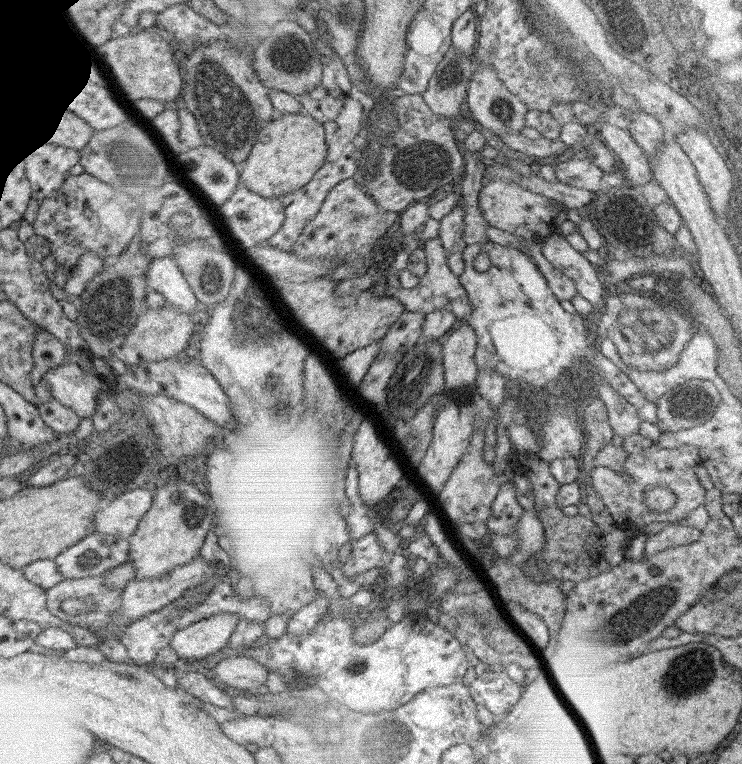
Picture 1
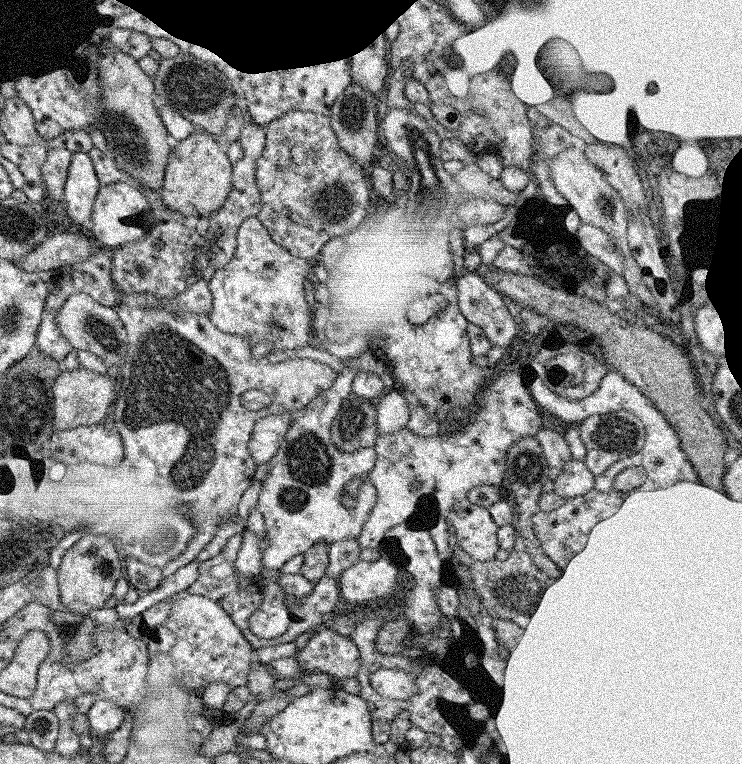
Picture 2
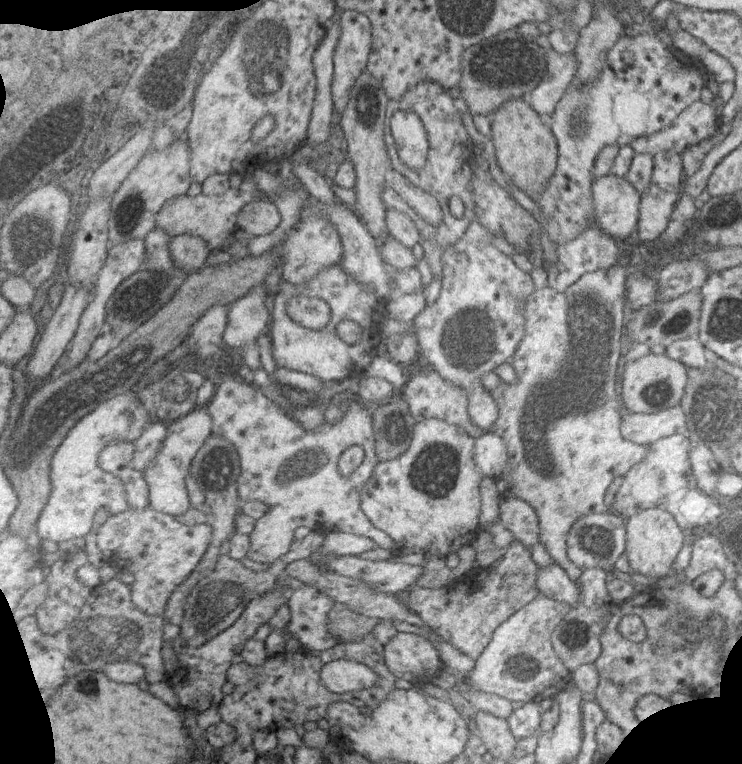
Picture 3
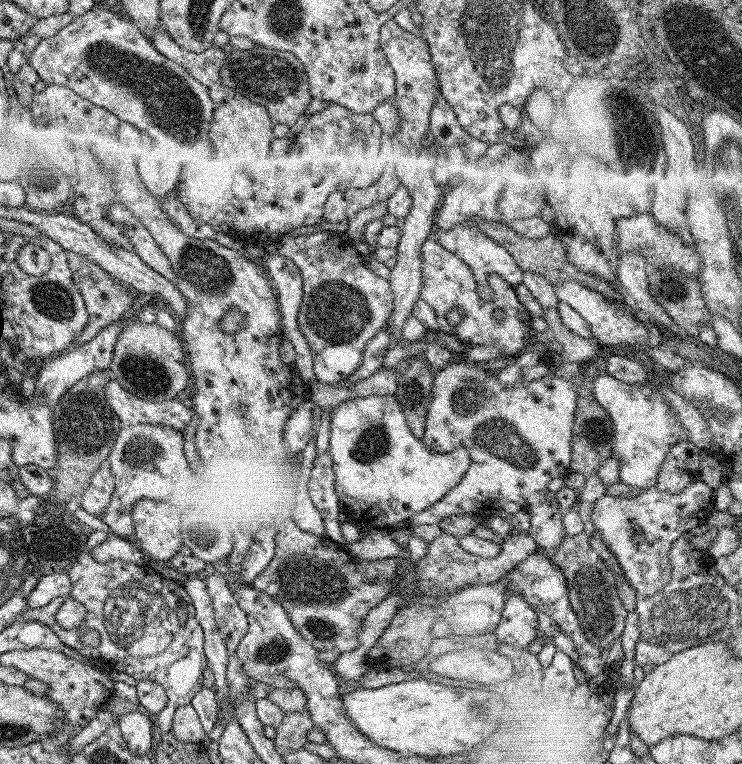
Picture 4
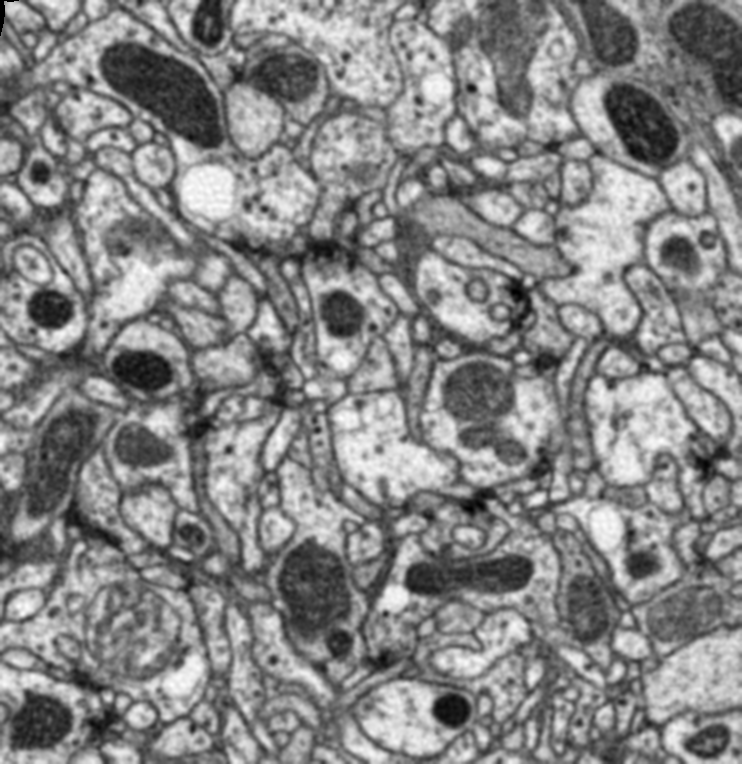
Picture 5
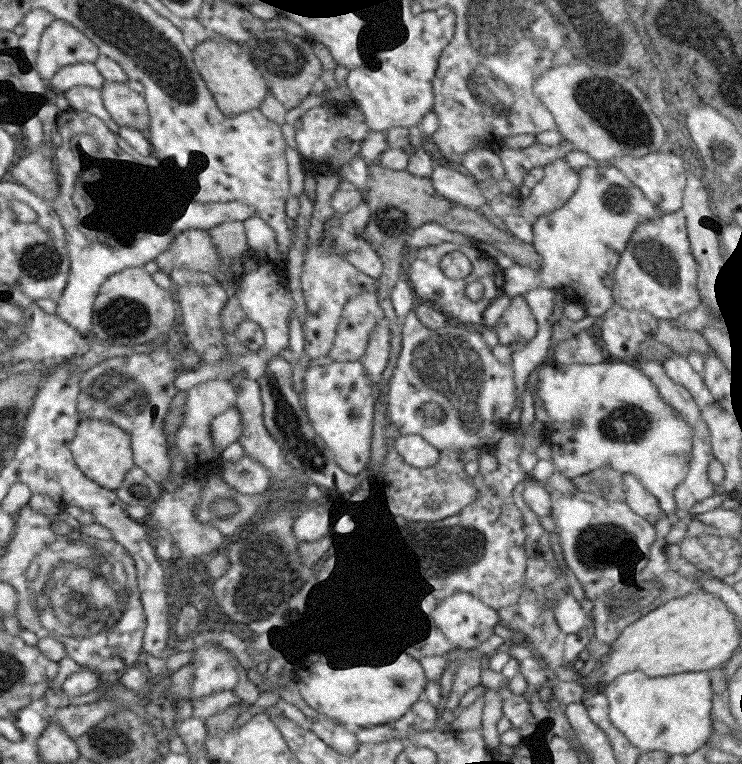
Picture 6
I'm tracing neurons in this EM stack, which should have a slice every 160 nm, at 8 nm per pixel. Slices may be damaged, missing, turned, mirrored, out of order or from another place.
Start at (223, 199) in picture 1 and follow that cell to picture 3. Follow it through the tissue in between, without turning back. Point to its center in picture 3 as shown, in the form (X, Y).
(615, 201)

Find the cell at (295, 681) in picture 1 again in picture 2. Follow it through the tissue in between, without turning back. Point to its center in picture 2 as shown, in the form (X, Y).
(316, 730)

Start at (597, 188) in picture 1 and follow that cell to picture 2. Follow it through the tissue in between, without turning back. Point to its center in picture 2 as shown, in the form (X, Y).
(476, 212)

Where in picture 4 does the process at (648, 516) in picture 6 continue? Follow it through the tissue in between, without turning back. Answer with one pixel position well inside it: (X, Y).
(680, 468)

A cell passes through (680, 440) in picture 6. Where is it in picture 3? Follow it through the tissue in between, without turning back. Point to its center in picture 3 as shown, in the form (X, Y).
(166, 475)

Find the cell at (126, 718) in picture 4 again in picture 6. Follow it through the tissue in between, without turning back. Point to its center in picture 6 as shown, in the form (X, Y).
(57, 749)

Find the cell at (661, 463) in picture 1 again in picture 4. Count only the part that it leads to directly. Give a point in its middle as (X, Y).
(642, 530)

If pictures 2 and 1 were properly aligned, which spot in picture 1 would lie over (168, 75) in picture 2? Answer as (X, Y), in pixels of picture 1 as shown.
(272, 45)

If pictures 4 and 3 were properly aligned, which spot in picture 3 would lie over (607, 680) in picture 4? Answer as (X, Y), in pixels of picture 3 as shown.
(195, 692)

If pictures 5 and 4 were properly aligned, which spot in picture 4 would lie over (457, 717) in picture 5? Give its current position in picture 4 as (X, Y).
(483, 718)

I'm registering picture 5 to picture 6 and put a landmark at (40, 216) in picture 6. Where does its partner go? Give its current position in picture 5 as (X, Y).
(61, 274)

